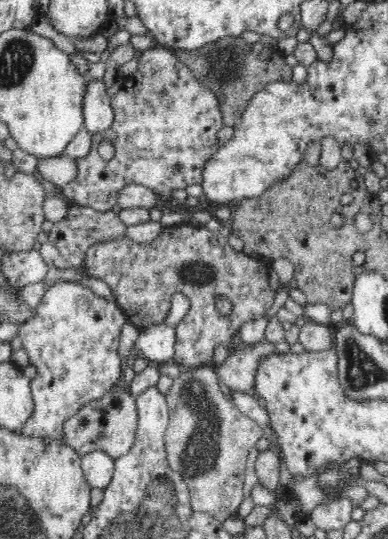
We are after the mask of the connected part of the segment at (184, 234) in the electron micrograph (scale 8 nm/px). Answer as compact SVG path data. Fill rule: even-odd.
M179 224L165 227L157 238L143 243L135 243L126 235L117 239L105 241L98 239L85 252L83 266L81 268L49 268L47 276L42 282L35 282L16 290L18 300L24 302L30 310L36 310L41 302L42 294L54 282L73 281L81 282L87 278L97 278L105 281L111 289L114 301L124 312L126 320L138 330L151 324L165 322L170 311L170 298L175 293L183 293L189 297L191 308L185 314L183 320L175 326L176 343L174 346L173 362L178 363L183 369L199 367L213 358L213 350L222 344L226 346L234 342L236 345L242 342L239 338L241 324L249 321L257 321L265 316L265 312L271 308L275 294L268 283L268 270L261 262L245 251L236 252L230 245L227 237L219 231L212 231L205 226L192 224ZM224 298L230 302L230 314L226 317L217 307L217 300Z

